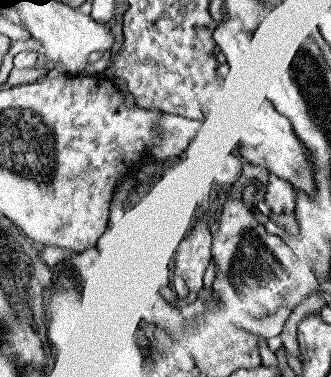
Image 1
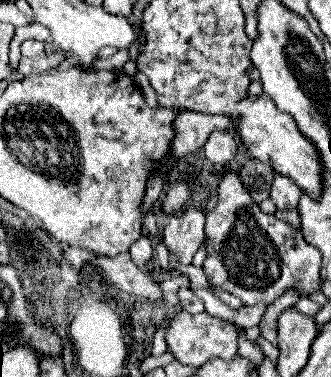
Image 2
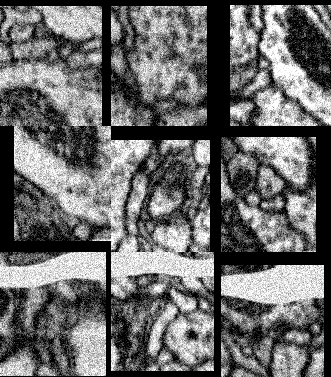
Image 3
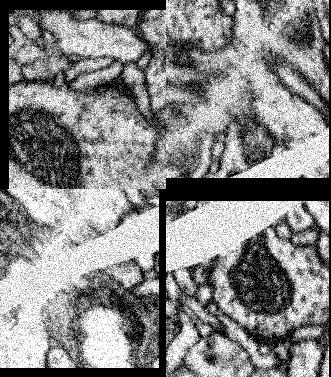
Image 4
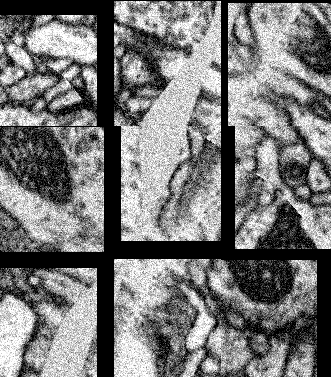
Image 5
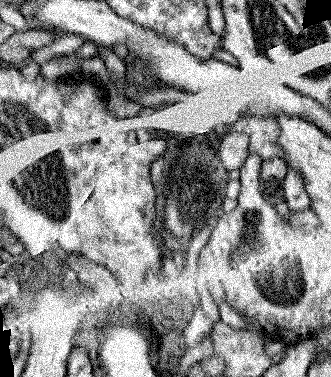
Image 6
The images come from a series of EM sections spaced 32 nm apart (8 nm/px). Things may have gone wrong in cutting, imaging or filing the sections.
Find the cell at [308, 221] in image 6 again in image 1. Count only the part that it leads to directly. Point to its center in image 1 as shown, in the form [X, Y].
[289, 223]

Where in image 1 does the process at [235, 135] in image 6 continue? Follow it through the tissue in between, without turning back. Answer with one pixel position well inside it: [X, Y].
[227, 170]

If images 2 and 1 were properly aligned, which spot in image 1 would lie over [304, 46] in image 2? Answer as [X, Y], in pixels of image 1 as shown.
[306, 51]

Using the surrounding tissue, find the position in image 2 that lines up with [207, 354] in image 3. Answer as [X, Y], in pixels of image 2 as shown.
[214, 354]

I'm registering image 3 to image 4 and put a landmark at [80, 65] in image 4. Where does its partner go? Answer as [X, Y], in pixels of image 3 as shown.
[70, 45]

